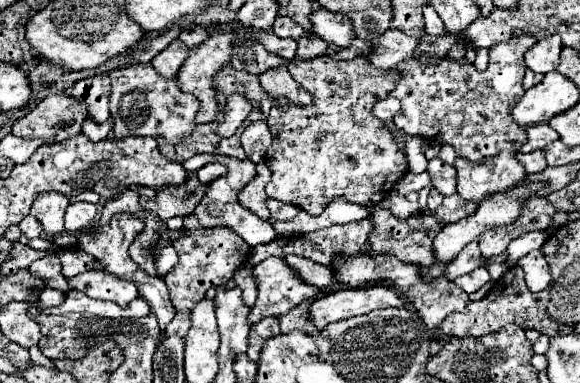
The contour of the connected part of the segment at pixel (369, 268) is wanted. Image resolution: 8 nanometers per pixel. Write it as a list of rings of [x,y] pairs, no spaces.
[[[360,253],[356,257],[342,257],[342,255],[336,255],[334,261],[332,261],[332,267],[336,269],[338,273],[338,281],[342,281],[344,285],[348,287],[370,287],[370,285],[378,285],[378,283],[388,283],[398,289],[404,299],[420,313],[420,317],[424,319],[426,327],[428,329],[436,329],[442,319],[452,313],[452,311],[462,311],[468,303],[468,293],[462,291],[458,285],[454,285],[452,281],[444,279],[444,277],[438,277],[436,281],[422,281],[420,279],[420,271],[416,265],[408,265],[408,263],[402,263],[398,261],[396,257],[376,257],[372,259],[368,253]]]

